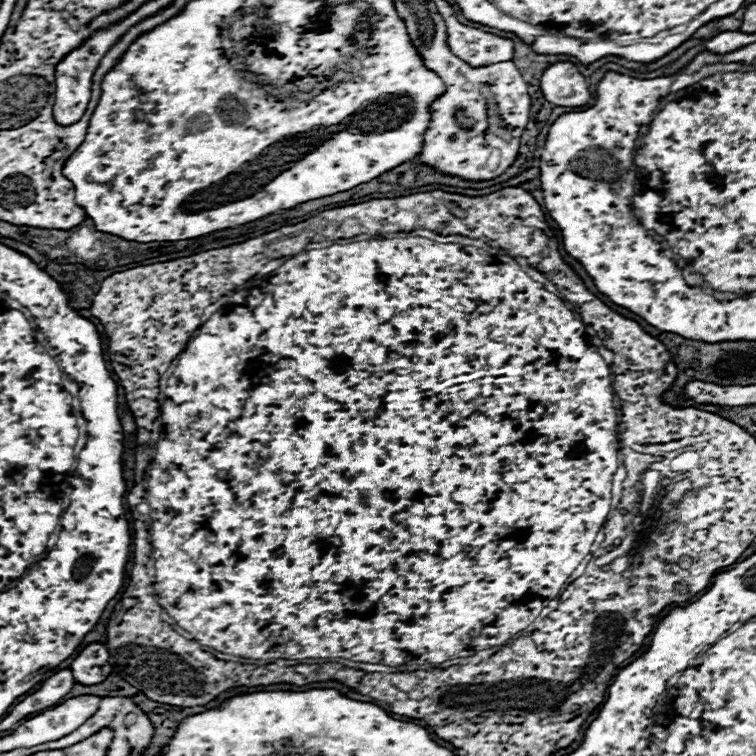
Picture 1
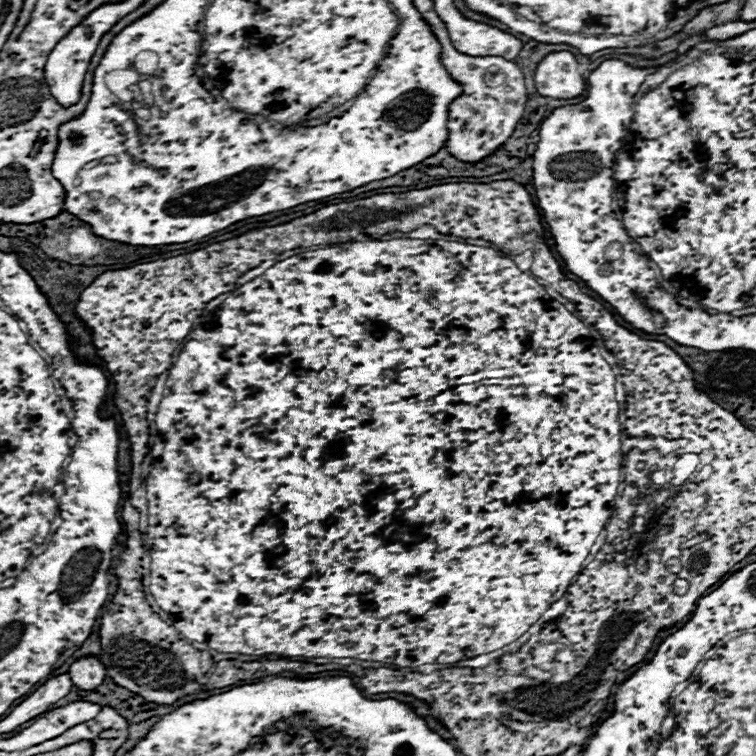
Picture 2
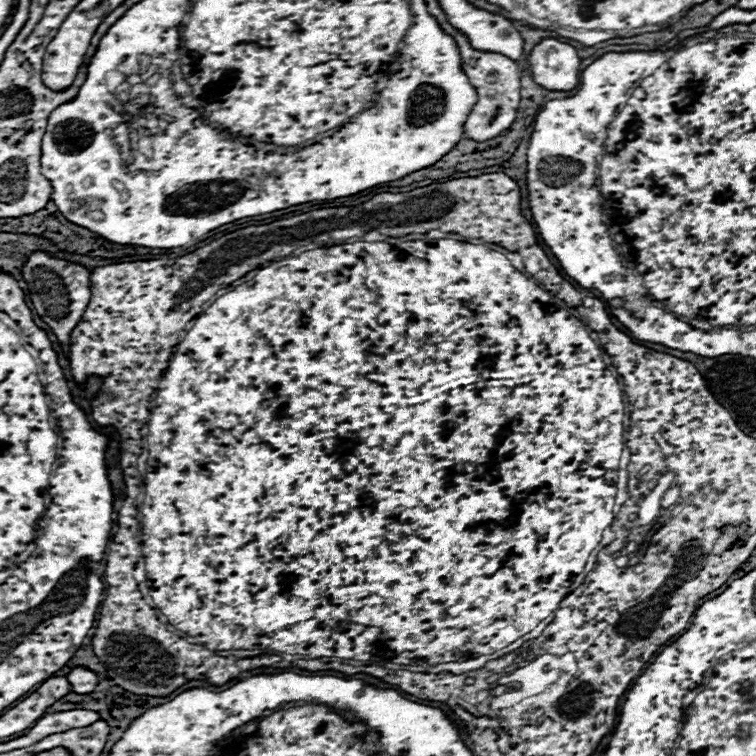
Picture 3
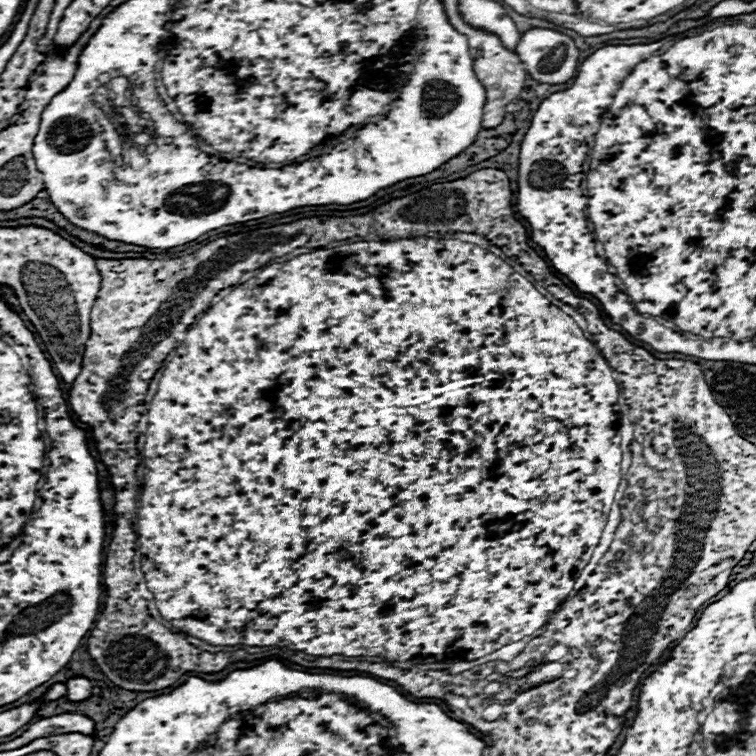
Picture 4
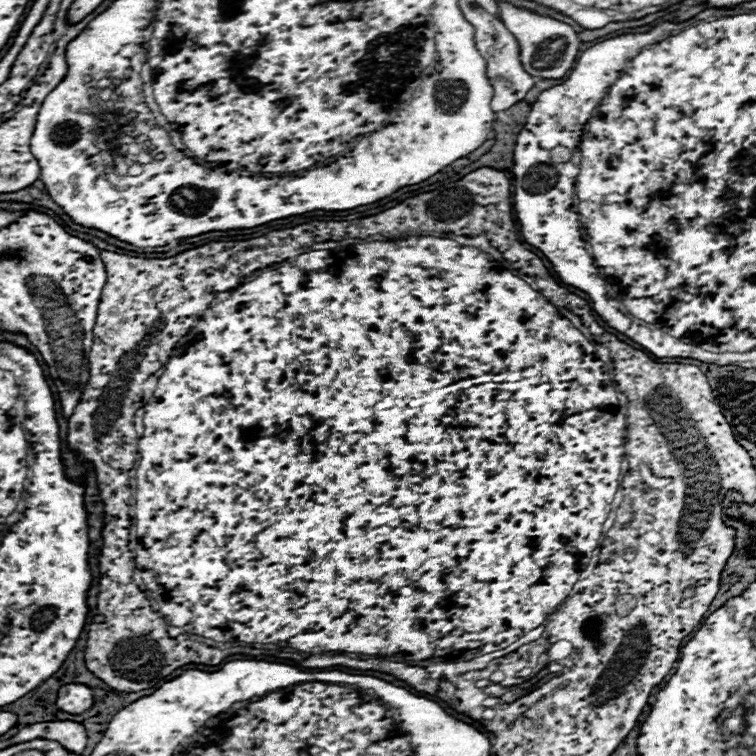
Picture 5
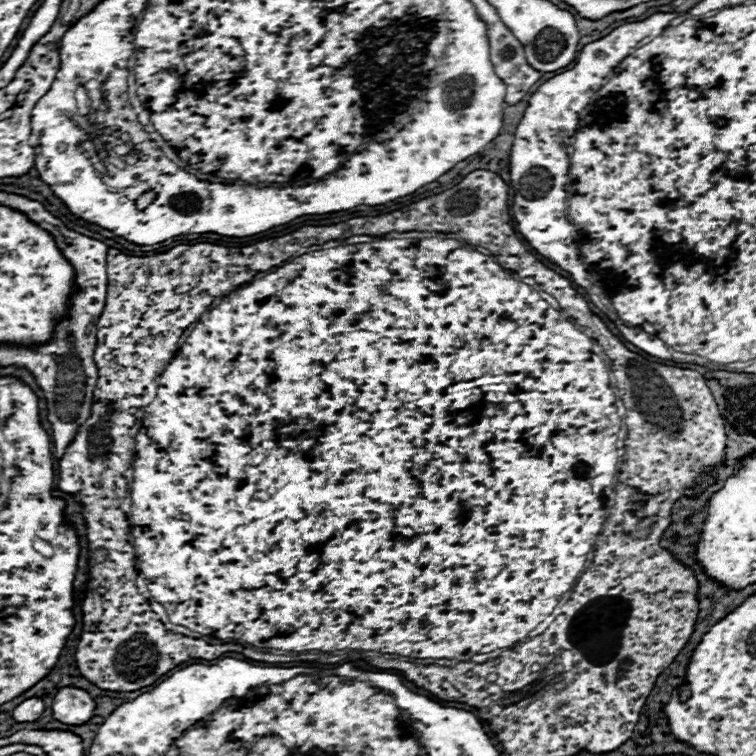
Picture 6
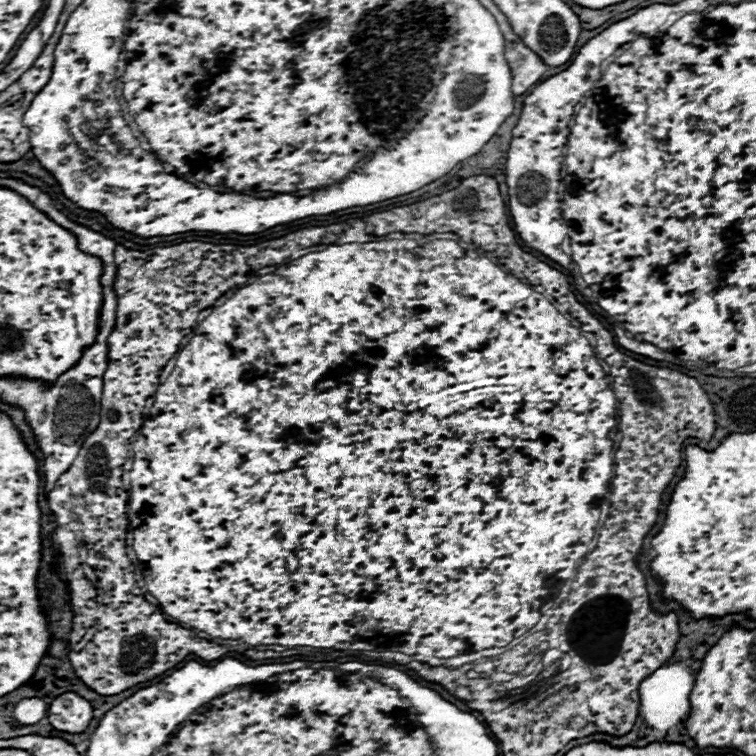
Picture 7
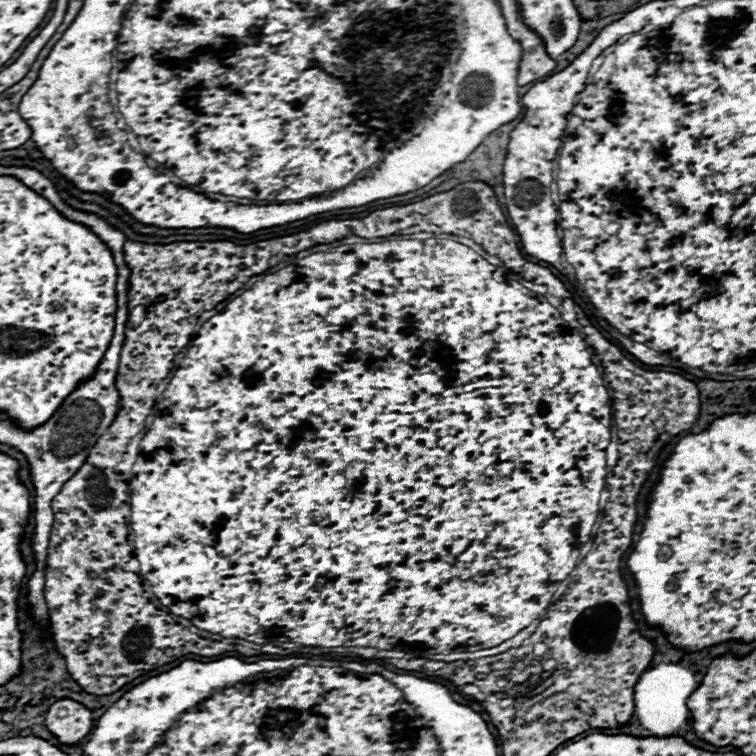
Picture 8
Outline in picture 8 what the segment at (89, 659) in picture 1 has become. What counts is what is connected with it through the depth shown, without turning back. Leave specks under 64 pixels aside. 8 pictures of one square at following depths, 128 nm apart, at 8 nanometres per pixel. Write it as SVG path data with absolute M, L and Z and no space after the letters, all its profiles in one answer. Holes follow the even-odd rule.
M62 698L48 708L46 728L64 744L76 744L92 728L92 712L76 700Z

